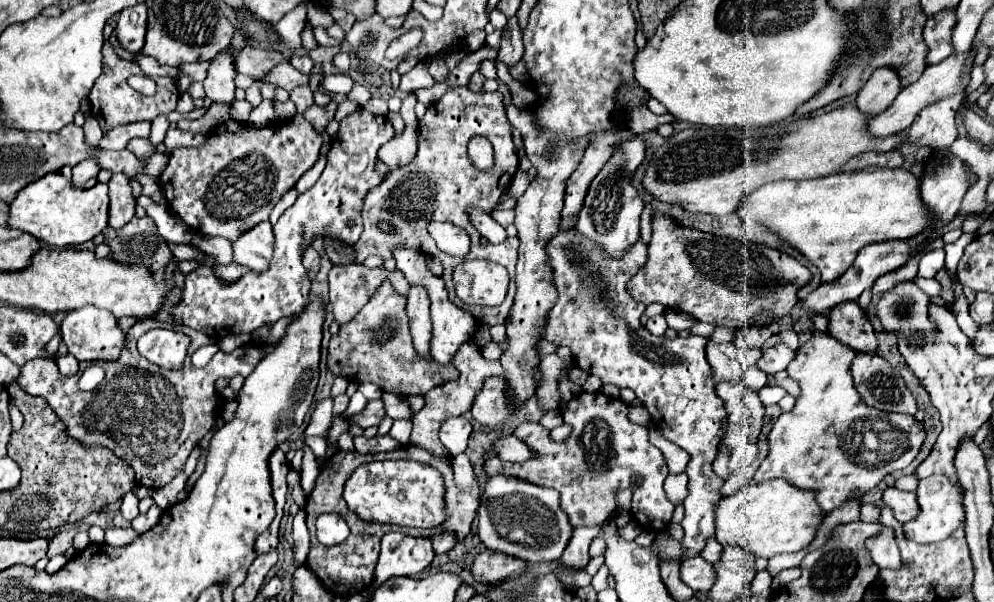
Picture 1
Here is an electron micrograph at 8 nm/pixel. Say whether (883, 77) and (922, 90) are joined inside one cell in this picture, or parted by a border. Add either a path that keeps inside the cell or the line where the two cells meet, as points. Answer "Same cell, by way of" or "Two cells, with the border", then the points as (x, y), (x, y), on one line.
Two cells, with the border (871, 117), (884, 112), (894, 102), (896, 96), (900, 93), (901, 87)

